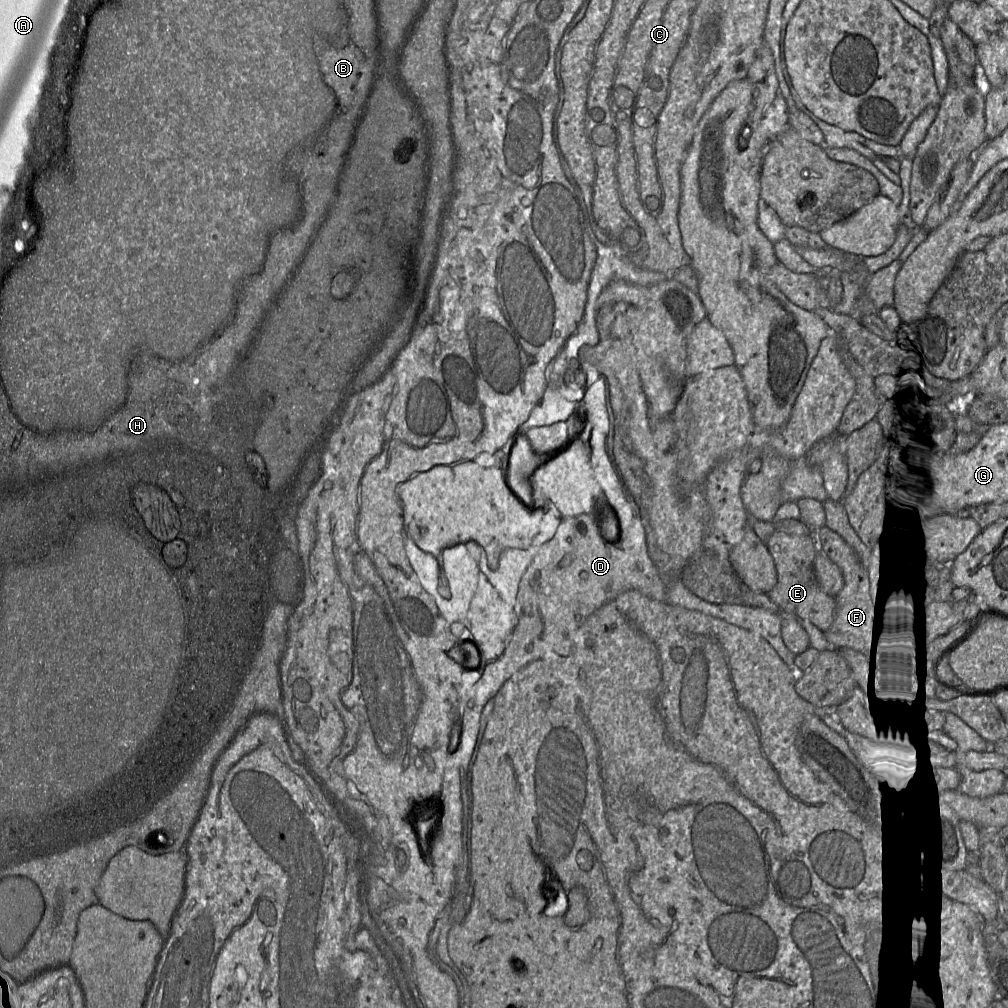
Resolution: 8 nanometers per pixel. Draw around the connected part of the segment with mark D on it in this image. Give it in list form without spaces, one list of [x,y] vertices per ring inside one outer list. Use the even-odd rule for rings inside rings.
[[[599,379],[586,391],[582,400],[578,403],[577,409],[575,410],[575,412],[567,419],[566,425],[567,425],[569,437],[570,437],[570,422],[578,422],[578,426],[583,426],[582,432],[580,433],[579,437],[583,441],[583,443],[588,451],[595,478],[598,481],[598,483],[601,487],[601,490],[603,492],[603,500],[602,500],[603,505],[599,509],[600,512],[596,511],[595,513],[588,513],[588,514],[582,514],[582,515],[574,516],[574,517],[564,518],[560,522],[554,536],[549,541],[547,541],[545,544],[543,544],[541,546],[541,548],[537,551],[537,553],[534,556],[534,558],[532,559],[530,565],[528,566],[525,573],[523,574],[520,584],[519,584],[519,590],[518,590],[516,602],[514,605],[515,626],[514,626],[514,629],[512,631],[512,634],[510,636],[510,639],[508,641],[508,644],[506,646],[504,653],[498,659],[488,663],[486,665],[486,667],[475,667],[475,668],[469,669],[469,668],[464,668],[463,665],[460,663],[459,666],[456,665],[456,668],[452,668],[453,675],[455,675],[455,671],[461,671],[461,679],[463,682],[462,688],[464,688],[464,690],[465,690],[466,708],[468,708],[468,709],[471,708],[471,706],[469,705],[470,702],[474,705],[474,707],[484,708],[484,706],[487,704],[487,702],[489,700],[491,700],[492,698],[494,698],[494,696],[497,694],[497,692],[500,690],[500,688],[503,686],[503,684],[507,680],[509,680],[515,673],[517,673],[519,670],[524,668],[530,662],[533,662],[536,660],[564,659],[564,658],[568,657],[572,653],[572,650],[573,650],[575,634],[577,632],[577,630],[579,629],[579,627],[585,622],[585,620],[591,614],[593,614],[597,609],[599,609],[606,603],[614,600],[617,596],[619,596],[621,593],[623,593],[627,590],[637,590],[649,598],[652,598],[652,599],[655,599],[658,601],[666,601],[672,605],[676,605],[676,606],[686,608],[689,610],[695,610],[695,611],[701,612],[705,615],[724,620],[727,623],[730,623],[730,624],[740,627],[742,629],[751,631],[751,632],[759,635],[763,639],[765,639],[771,645],[771,647],[776,651],[778,656],[786,663],[786,665],[793,670],[793,672],[798,673],[799,675],[803,676],[803,673],[794,664],[795,656],[793,655],[793,653],[791,653],[787,649],[787,647],[785,646],[785,644],[783,642],[781,616],[779,614],[774,614],[774,613],[771,613],[771,612],[761,609],[761,608],[753,608],[753,607],[748,607],[748,606],[730,605],[730,604],[712,604],[712,603],[706,602],[704,600],[702,600],[701,598],[697,597],[696,595],[694,595],[693,593],[691,593],[684,586],[682,580],[678,580],[670,586],[666,586],[663,583],[656,566],[654,565],[653,561],[651,560],[651,558],[649,556],[648,549],[647,549],[646,536],[644,533],[645,529],[644,529],[642,521],[638,515],[638,511],[636,510],[635,505],[632,503],[632,495],[626,489],[625,484],[623,483],[623,481],[620,477],[620,474],[617,472],[614,464],[612,463],[612,460],[606,450],[606,447],[605,447],[604,437],[606,434],[609,434],[609,419],[608,419],[608,417],[609,417],[610,423],[611,423],[611,434],[613,434],[614,418],[613,418],[611,403],[609,400],[607,384],[603,379]],[[603,511],[609,511],[610,513],[612,513],[613,520],[615,520],[617,522],[617,532],[615,534],[616,538],[614,536],[614,540],[615,540],[614,542],[609,537],[608,537],[608,539],[606,539],[604,537],[604,535],[601,533],[600,525],[599,525],[599,513],[601,513]]]

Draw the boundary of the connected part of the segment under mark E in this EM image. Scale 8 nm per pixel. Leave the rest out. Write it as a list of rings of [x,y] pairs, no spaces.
[[[775,527],[775,531],[766,541],[766,547],[777,570],[777,583],[768,593],[769,599],[783,611],[781,613],[808,620],[821,632],[827,632],[834,621],[837,602],[817,582],[814,572],[814,560],[818,551],[816,539],[812,535],[795,535]]]

